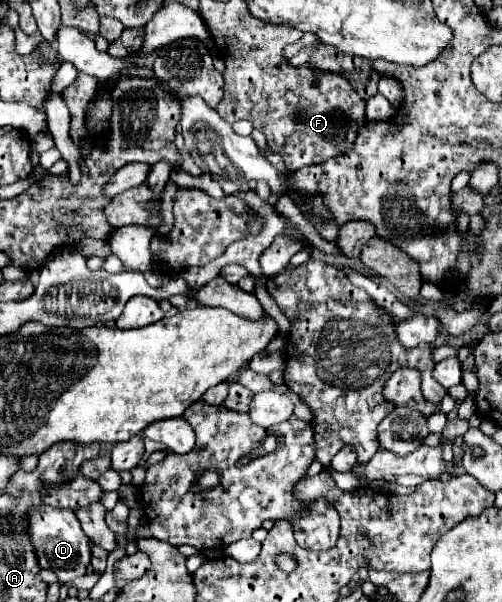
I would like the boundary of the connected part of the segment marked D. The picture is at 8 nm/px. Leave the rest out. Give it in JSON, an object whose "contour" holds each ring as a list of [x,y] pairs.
{"contour":[[[53,506],[33,508],[33,512],[29,512],[29,538],[35,548],[39,566],[53,570],[61,582],[69,582],[87,572],[91,560],[91,548],[87,546],[87,536],[81,530],[81,524],[73,512]]]}

